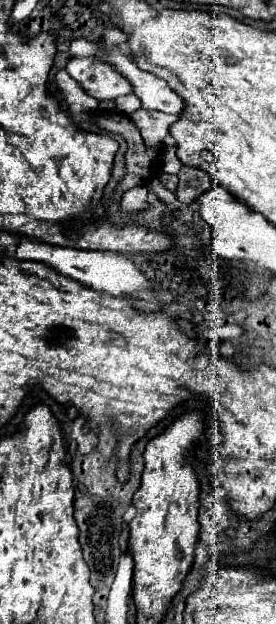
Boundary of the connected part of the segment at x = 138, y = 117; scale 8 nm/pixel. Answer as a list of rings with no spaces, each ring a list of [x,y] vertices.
[[[138,109],[128,115],[128,119],[134,121],[138,131],[142,133],[142,139],[148,147],[156,147],[158,143],[164,141],[168,135],[168,127],[178,119],[176,115],[166,115],[160,111],[148,111],[148,109]]]

